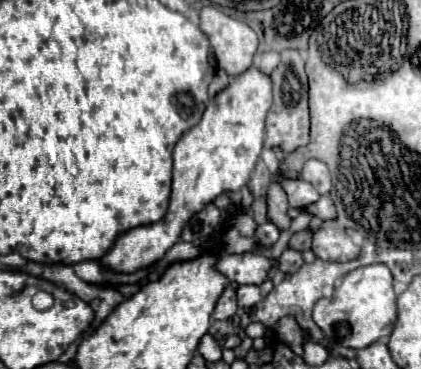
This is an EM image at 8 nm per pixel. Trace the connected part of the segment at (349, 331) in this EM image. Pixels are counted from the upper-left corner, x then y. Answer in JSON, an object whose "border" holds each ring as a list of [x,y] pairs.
{"border":[[[373,263],[373,265],[365,265],[359,269],[349,271],[343,281],[335,287],[333,297],[329,299],[319,299],[313,307],[313,321],[323,329],[325,337],[329,341],[341,343],[343,347],[353,347],[353,349],[363,349],[379,339],[385,339],[391,335],[395,321],[397,321],[397,305],[395,305],[395,297],[397,304],[397,297],[401,295],[401,291],[405,289],[403,281],[393,279],[393,273],[383,265],[383,263]]]}

